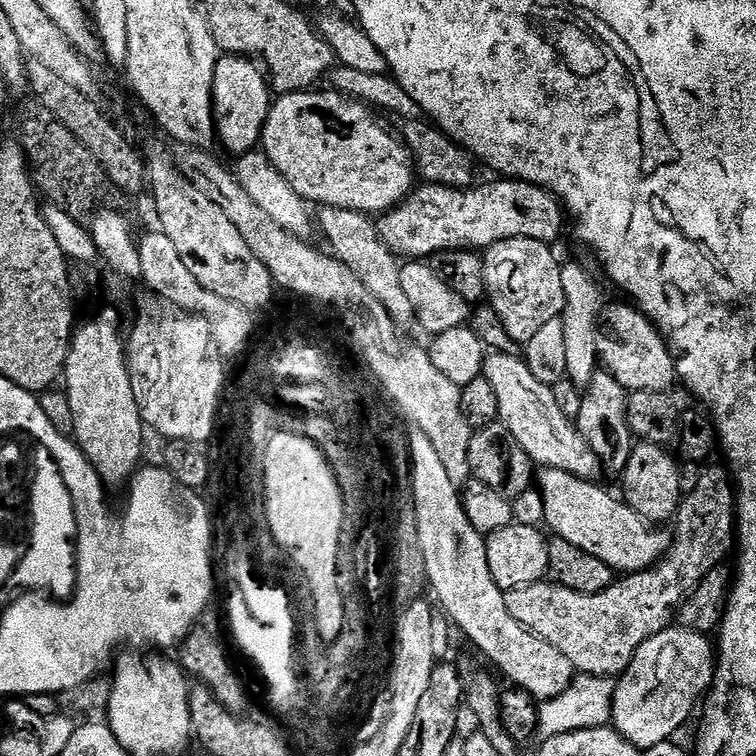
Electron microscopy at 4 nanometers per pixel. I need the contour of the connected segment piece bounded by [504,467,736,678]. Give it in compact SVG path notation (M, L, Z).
M708 468L696 480L692 489L683 493L680 508L676 511L674 525L676 536L671 537L668 551L655 566L645 568L642 572L634 572L617 579L603 592L598 594L582 594L570 590L561 584L554 584L547 579L537 584L527 584L507 589L504 593L506 609L526 630L530 630L538 638L550 642L554 650L562 650L566 658L570 658L573 669L585 676L619 677L630 666L638 646L646 642L654 634L669 627L673 623L674 613L679 609L685 596L710 574L710 570L721 563L724 547L728 538L734 534L736 523L736 489L729 469Z

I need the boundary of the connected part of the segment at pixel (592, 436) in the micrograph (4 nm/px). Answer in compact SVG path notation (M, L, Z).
M598 370L582 393L581 410L574 421L576 431L588 443L588 449L596 456L596 463L603 471L605 468L608 472L623 473L634 443L628 425L626 389L610 373Z

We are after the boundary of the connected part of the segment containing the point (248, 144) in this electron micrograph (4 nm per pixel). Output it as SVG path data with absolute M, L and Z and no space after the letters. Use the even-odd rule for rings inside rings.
M231 54L221 55L217 59L212 83L212 117L216 119L216 134L219 143L224 143L226 151L243 154L253 151L261 143L264 123L273 103L274 96L270 91L270 81L265 69L255 59Z

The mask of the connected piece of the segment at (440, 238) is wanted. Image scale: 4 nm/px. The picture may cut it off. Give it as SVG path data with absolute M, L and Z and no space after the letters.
M500 178L497 181L497 184L477 183L466 189L442 188L439 184L429 183L413 187L401 204L379 217L378 227L385 246L400 258L427 258L435 252L445 252L451 248L487 250L490 246L510 238L530 238L534 242L555 245L555 240L564 232L564 220L566 224L564 205L558 197L553 192L547 192L525 180Z

